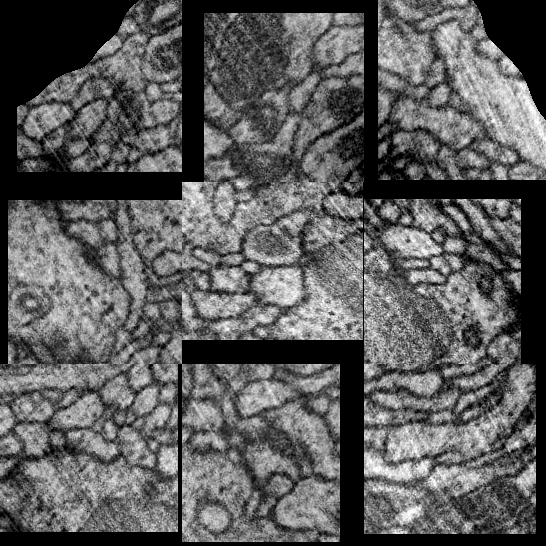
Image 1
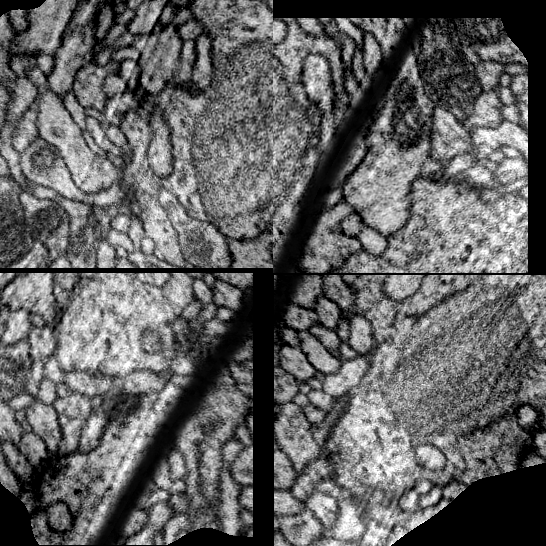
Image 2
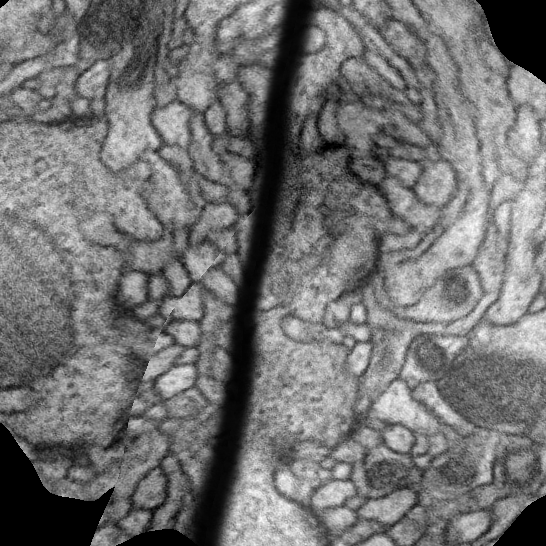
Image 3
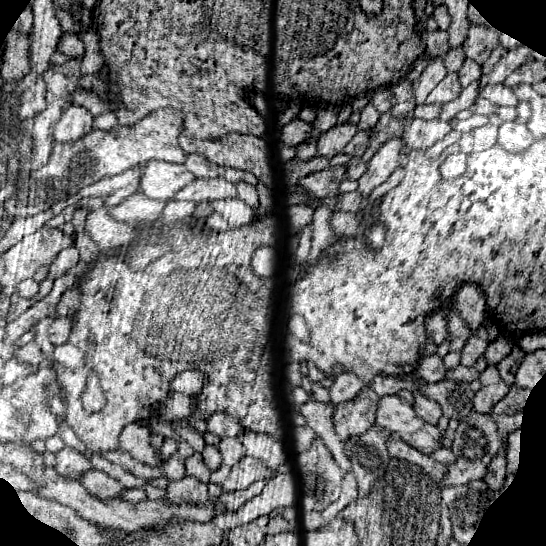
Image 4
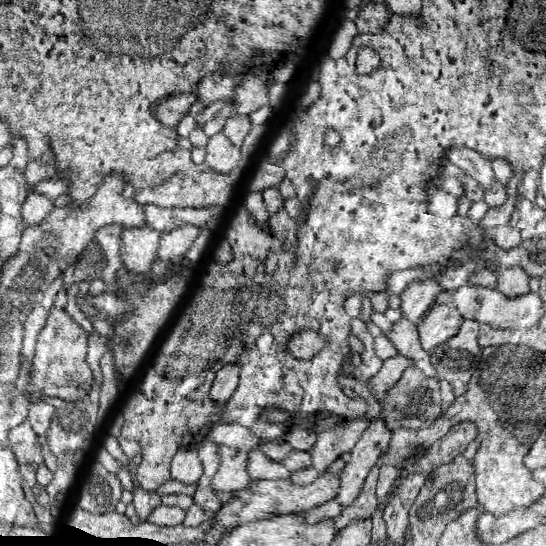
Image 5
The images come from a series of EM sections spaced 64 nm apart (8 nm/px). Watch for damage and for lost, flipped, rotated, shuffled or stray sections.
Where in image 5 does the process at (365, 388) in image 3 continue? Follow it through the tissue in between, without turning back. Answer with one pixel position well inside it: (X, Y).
(441, 323)

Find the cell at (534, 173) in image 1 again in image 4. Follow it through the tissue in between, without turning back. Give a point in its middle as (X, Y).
(99, 485)

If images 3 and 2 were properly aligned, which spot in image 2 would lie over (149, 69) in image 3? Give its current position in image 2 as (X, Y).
(391, 101)

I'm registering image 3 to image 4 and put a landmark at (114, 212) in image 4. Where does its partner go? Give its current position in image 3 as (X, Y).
(189, 77)

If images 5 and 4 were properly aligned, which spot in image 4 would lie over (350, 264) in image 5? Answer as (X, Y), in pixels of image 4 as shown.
(308, 334)

